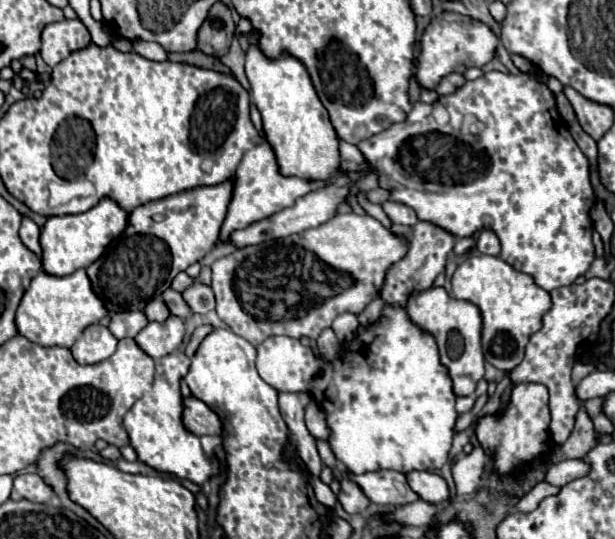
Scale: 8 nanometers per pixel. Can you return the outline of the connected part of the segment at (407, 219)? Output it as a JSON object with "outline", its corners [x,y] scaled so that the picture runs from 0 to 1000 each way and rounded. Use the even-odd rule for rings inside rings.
{"outline":[[[624,373],[621,388],[634,403],[637,414],[654,414],[654,417],[676,417],[680,414],[676,391],[670,391],[670,384],[663,384],[663,380],[654,380],[644,373]]]}

